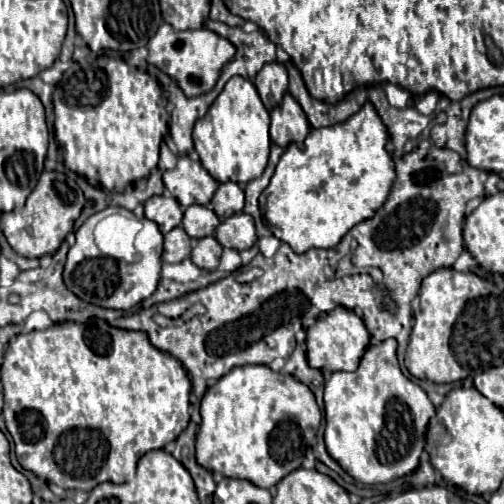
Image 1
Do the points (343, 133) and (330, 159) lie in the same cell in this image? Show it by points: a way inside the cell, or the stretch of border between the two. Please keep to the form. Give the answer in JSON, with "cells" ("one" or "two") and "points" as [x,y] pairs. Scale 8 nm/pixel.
{"cells":"one","points":[[335,148]]}

